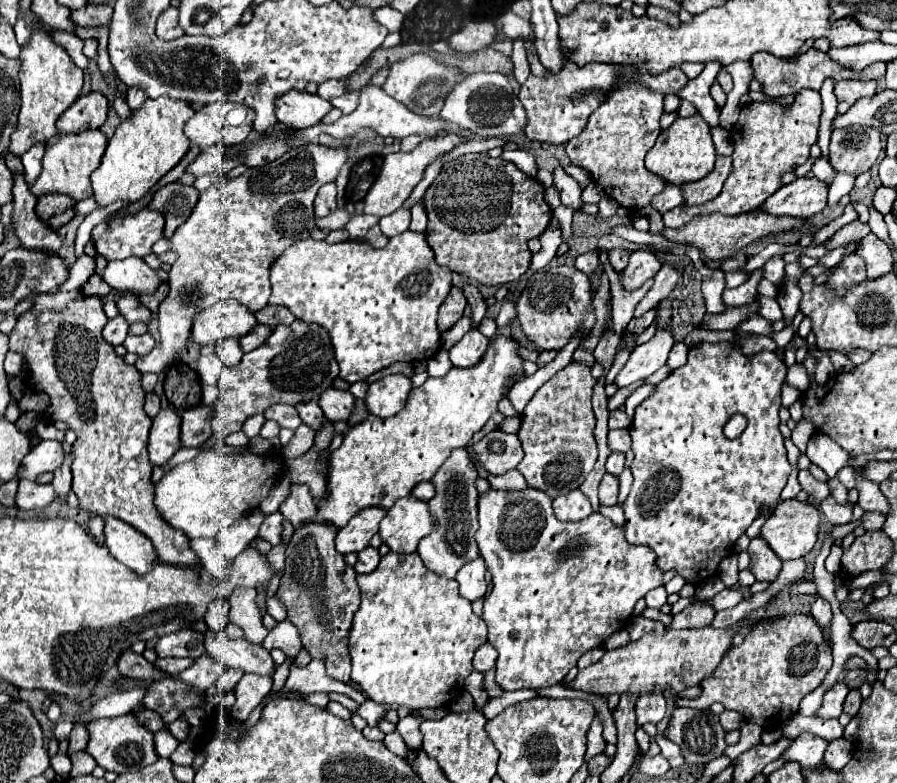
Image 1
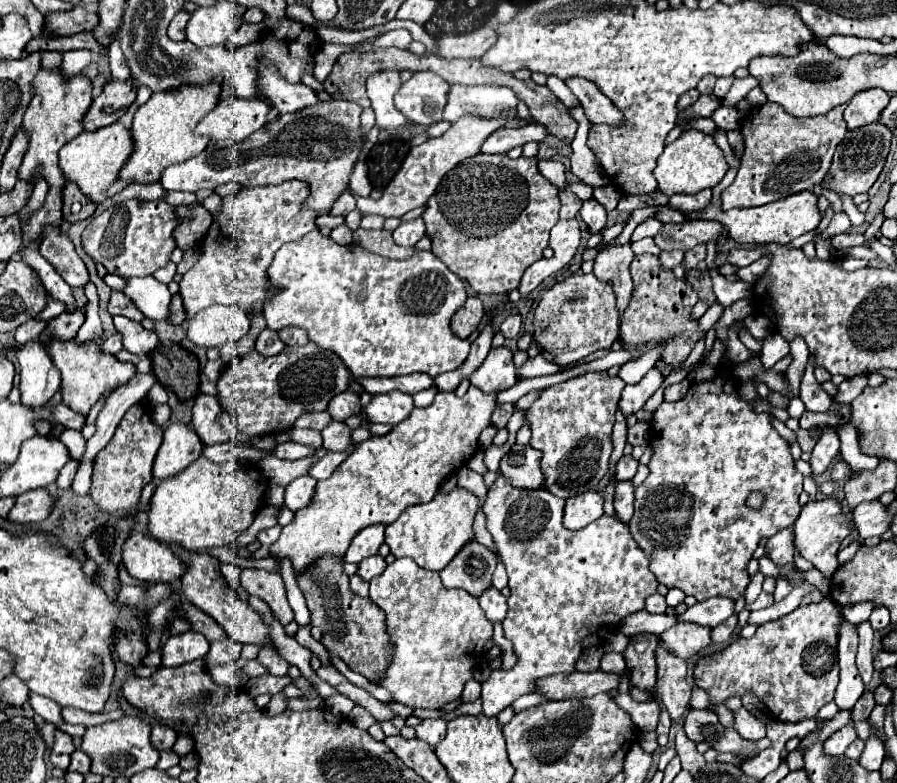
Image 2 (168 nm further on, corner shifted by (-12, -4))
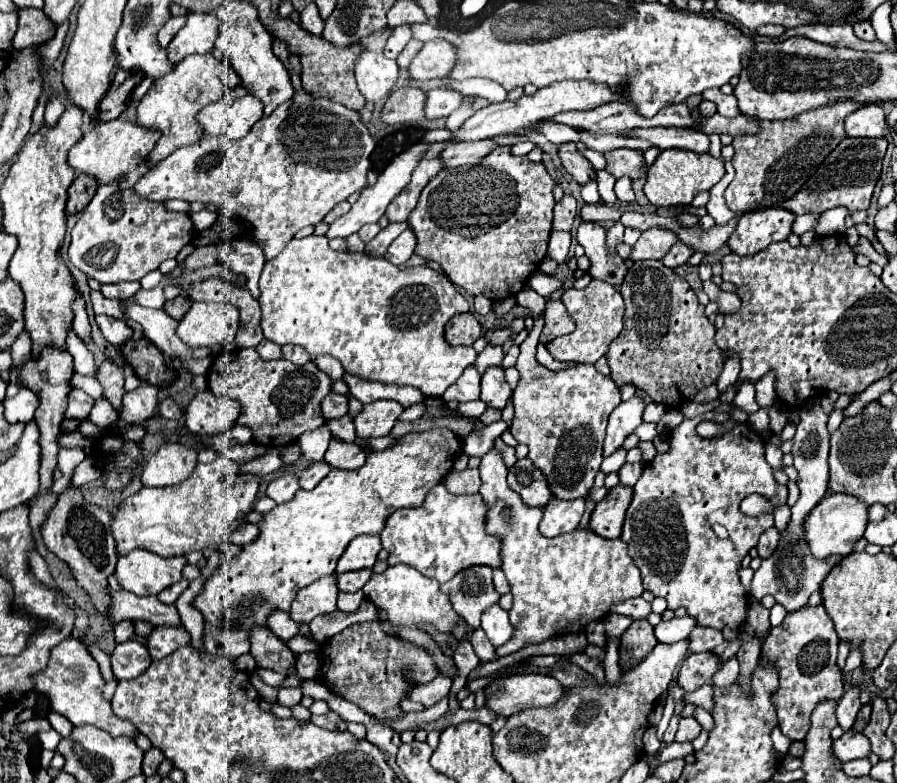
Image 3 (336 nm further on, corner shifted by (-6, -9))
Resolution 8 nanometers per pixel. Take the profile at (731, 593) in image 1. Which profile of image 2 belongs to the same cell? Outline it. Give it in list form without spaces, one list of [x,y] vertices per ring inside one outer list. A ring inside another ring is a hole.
[[[713,597],[689,607],[685,613],[677,617],[677,623],[695,623],[695,625],[715,627],[723,623],[727,617],[731,617],[733,611],[735,611],[735,603],[731,599]]]

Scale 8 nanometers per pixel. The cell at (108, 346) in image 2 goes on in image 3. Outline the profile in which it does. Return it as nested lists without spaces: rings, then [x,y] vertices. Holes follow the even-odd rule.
[[[73,388],[67,396],[67,410],[65,410],[65,418],[75,418],[75,420],[85,420],[89,416],[89,410],[94,405],[94,400],[87,392],[83,392],[81,388]]]

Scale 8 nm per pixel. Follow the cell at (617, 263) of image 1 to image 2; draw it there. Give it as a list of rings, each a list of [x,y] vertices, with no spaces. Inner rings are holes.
[[[637,255],[631,263],[631,275],[633,275],[633,293],[627,311],[623,311],[621,315],[619,341],[623,343],[623,349],[633,353],[637,345],[645,347],[633,359],[645,355],[647,351],[663,343],[659,359],[677,369],[689,357],[695,343],[705,337],[705,331],[699,327],[699,321],[691,317],[691,309],[699,301],[699,295],[695,293],[695,289],[689,285],[687,279],[677,279],[671,269],[661,267],[657,255]]]

